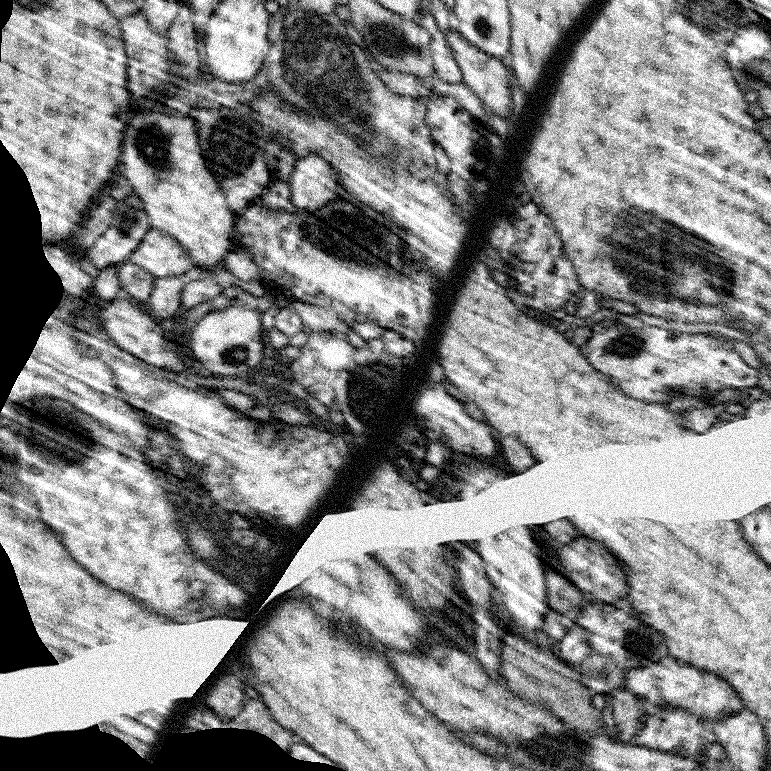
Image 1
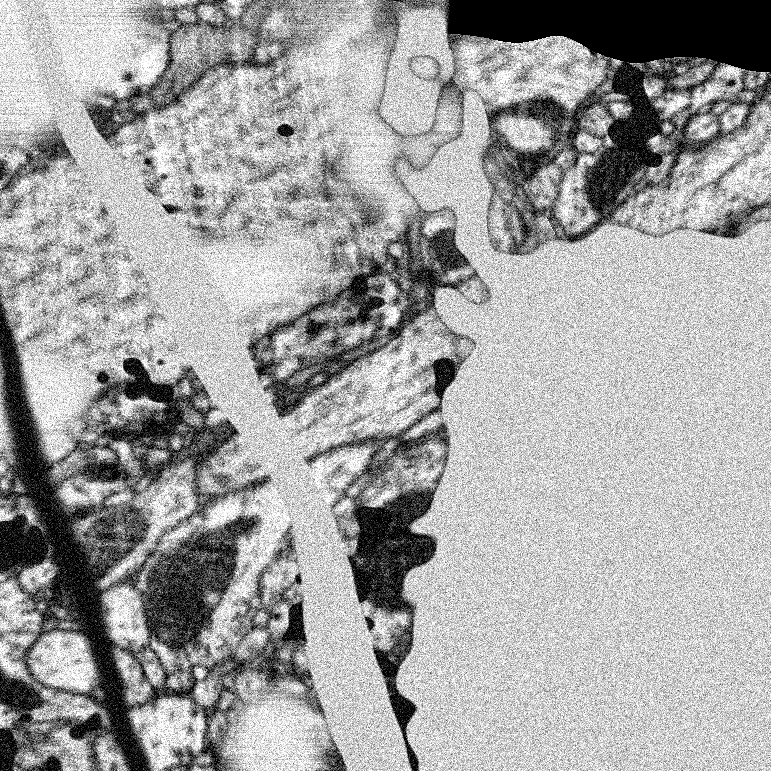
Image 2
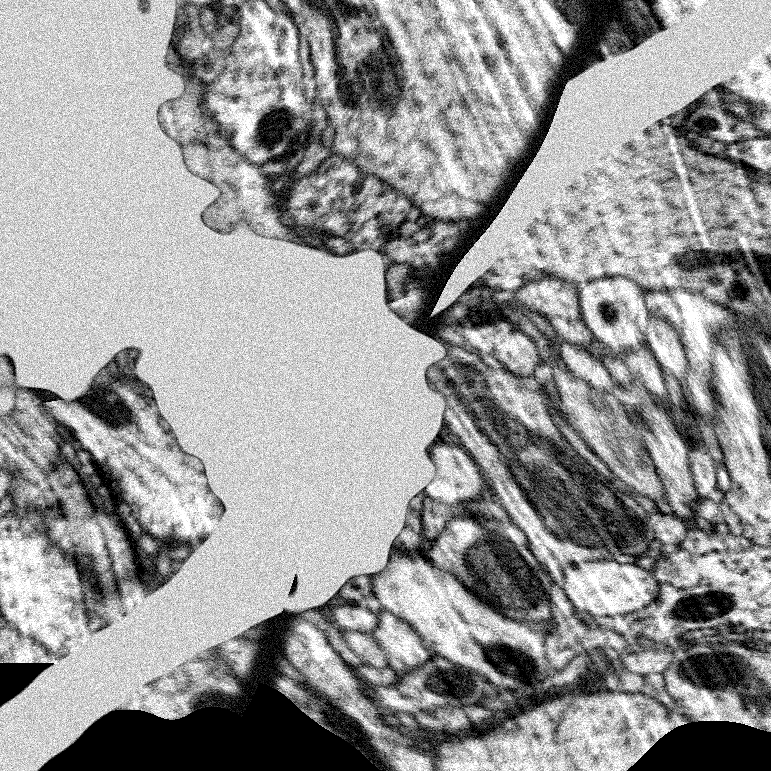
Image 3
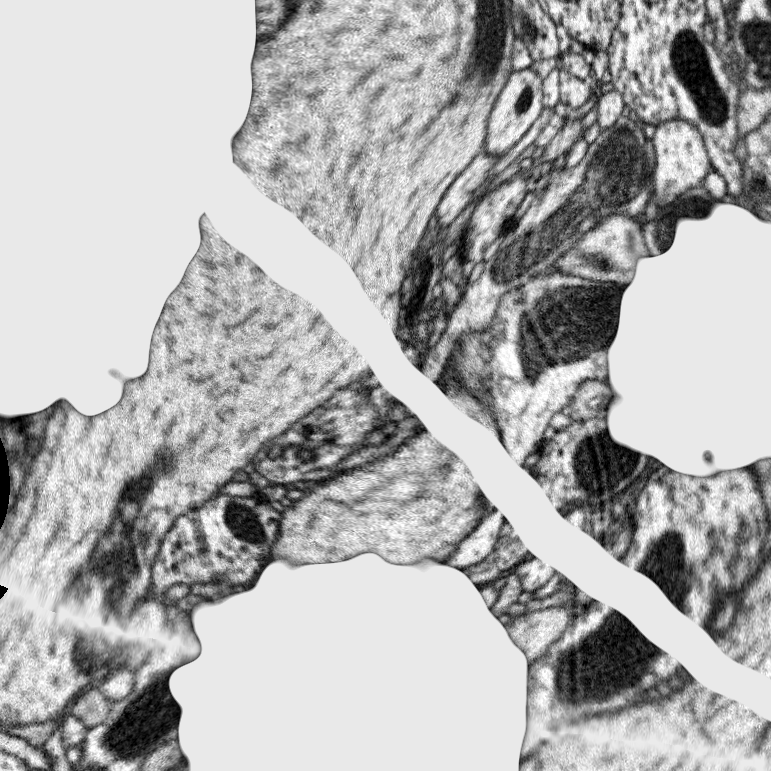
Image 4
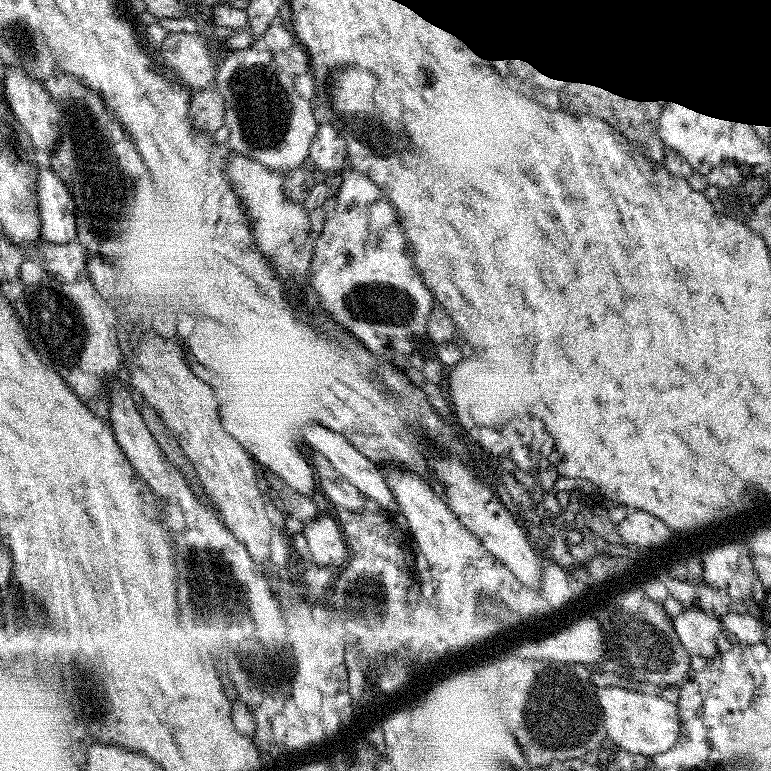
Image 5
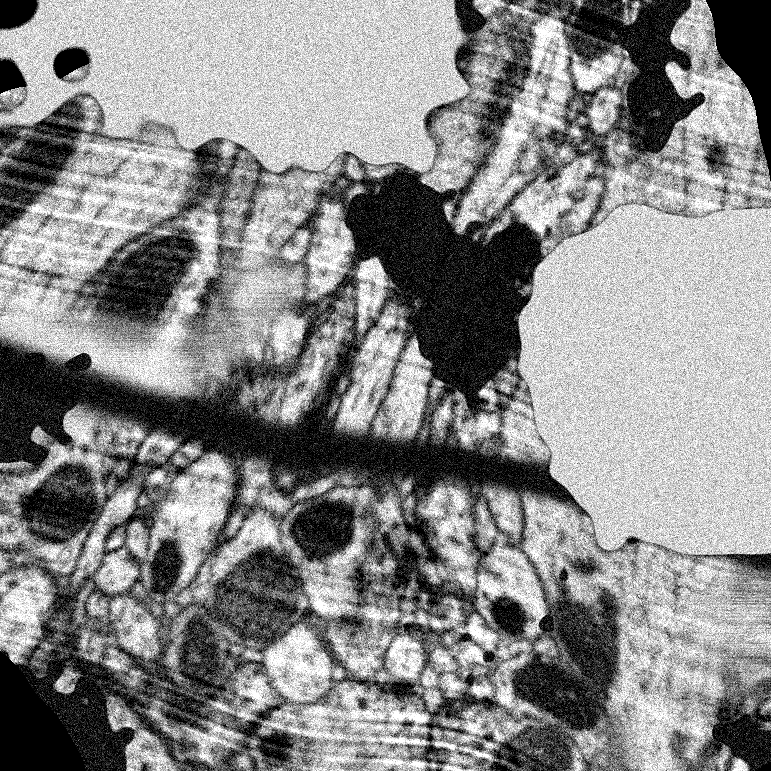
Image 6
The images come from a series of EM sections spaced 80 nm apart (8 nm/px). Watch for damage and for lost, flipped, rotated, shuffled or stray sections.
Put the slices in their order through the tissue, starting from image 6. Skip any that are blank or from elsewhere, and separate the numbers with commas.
6, 5, 4, 2, 3, 1

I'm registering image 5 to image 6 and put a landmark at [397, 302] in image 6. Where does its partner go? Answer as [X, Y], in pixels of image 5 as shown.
[365, 436]

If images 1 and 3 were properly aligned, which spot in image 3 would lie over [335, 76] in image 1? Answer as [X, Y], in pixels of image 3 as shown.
[565, 488]

